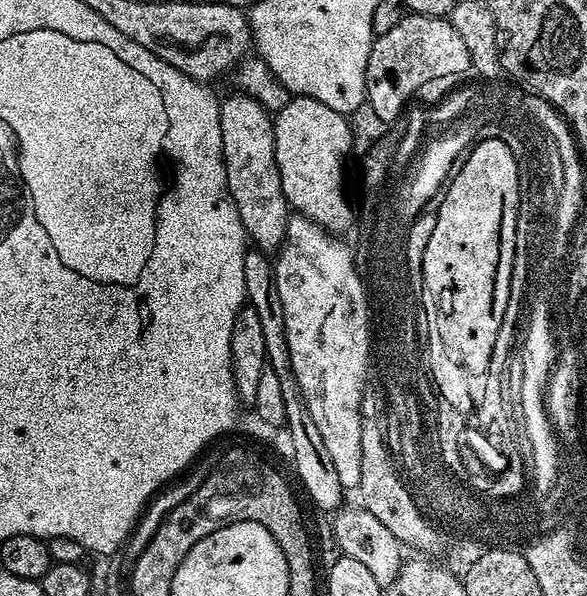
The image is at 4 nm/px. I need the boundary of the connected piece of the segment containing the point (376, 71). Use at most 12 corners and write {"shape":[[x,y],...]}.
{"shape":[[405,16],[372,42],[366,104],[392,123],[471,70],[451,20]]}

